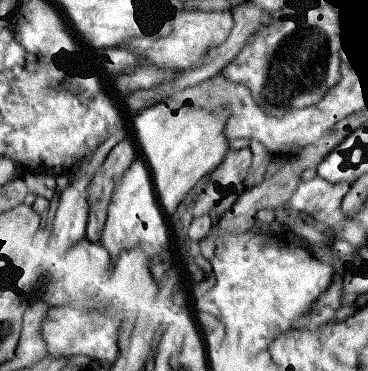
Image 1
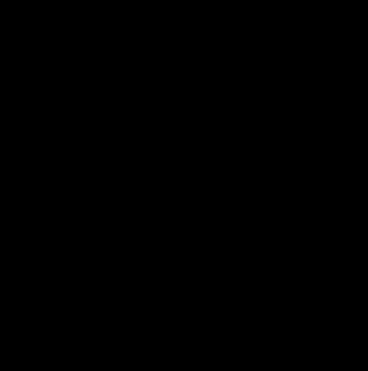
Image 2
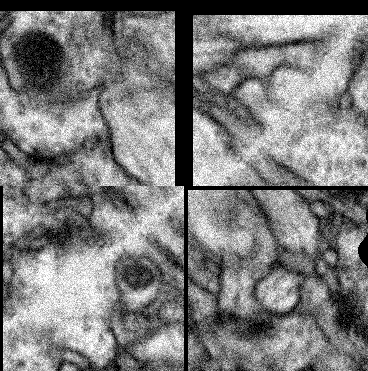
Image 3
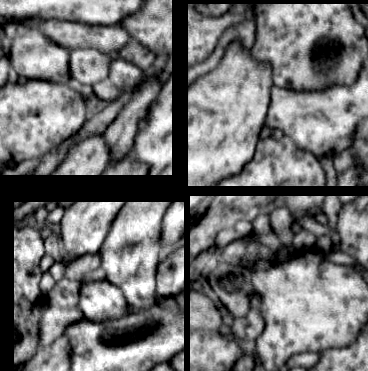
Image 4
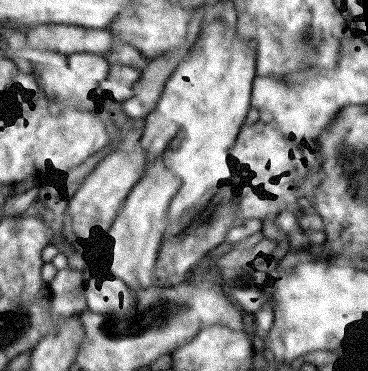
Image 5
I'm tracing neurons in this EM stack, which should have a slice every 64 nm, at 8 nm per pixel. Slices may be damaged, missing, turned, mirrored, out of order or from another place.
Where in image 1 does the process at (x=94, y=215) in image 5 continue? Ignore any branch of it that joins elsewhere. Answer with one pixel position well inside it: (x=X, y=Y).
(x=70, y=223)

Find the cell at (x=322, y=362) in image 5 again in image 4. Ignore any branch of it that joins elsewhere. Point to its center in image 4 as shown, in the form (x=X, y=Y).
(x=306, y=361)

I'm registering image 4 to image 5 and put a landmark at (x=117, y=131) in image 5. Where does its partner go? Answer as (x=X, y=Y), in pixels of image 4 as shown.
(x=90, y=113)

